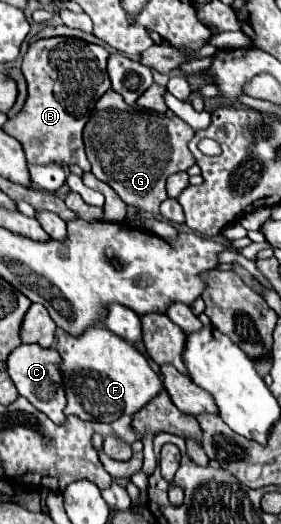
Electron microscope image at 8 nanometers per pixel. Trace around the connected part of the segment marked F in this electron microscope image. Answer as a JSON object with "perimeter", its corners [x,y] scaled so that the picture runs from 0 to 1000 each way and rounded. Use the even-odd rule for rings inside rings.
{"perimeter":[[[320,622],[292,634],[292,641],[214,634],[199,649],[199,668],[221,683],[214,710],[242,763],[228,779],[235,794],[391,809],[420,794],[484,790],[577,744],[577,725],[534,702],[527,687],[463,653],[377,634],[363,622]]]}

